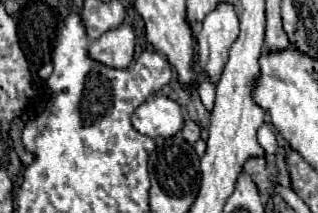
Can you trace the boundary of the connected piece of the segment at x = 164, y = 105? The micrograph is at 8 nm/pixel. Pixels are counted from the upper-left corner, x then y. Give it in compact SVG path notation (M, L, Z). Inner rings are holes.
M167 96L147 98L133 112L133 126L137 132L149 138L171 138L185 124L185 110Z

